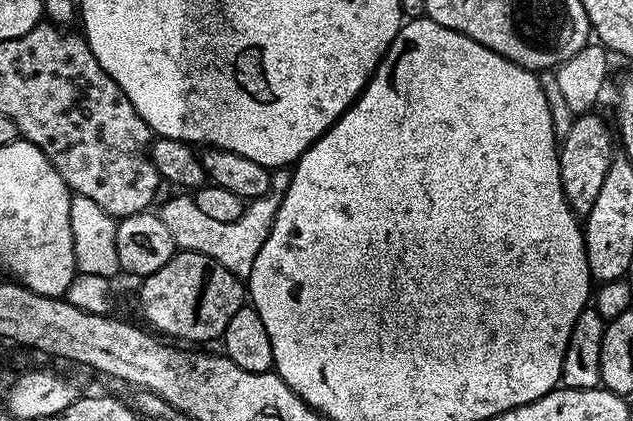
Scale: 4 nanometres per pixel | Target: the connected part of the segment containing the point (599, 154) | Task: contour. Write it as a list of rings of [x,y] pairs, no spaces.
[[[589,111],[583,116],[574,117],[569,126],[569,134],[565,134],[565,138],[558,145],[561,190],[571,211],[579,218],[585,218],[589,210],[593,210],[601,185],[605,183],[605,174],[609,174],[609,166],[617,152],[617,148],[611,145],[612,125],[610,128],[601,117],[595,115],[594,111]]]

